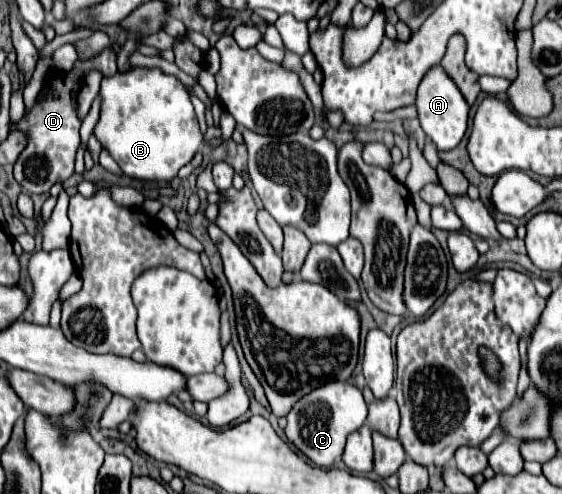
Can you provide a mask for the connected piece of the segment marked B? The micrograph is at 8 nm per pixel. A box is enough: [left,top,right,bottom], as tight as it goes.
[94,68,204,180]

